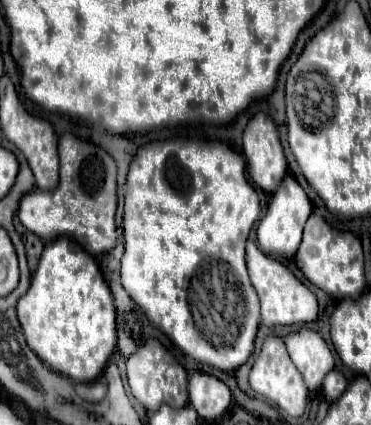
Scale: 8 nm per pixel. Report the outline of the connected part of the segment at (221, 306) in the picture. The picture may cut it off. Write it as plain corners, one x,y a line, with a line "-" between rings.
186,139
186,141
152,141
138,149
130,163
128,181
126,181
126,203
124,203
124,257
122,257
122,285
126,287
128,295
144,309
146,317
160,327
172,341
178,345
188,357
206,363
210,367
222,369
222,371
234,371
252,353
254,337
260,325
260,305
258,295
250,283
246,261
244,261
244,249
248,235
260,215
260,199
254,187
246,179
246,159
242,159
240,153
230,149
222,141
204,141
204,139

